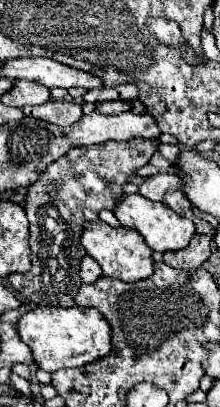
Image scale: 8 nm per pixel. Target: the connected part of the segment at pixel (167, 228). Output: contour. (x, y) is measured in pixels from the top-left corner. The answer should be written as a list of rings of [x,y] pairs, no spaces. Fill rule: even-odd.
[[[130,194],[124,196],[116,208],[114,208],[114,216],[120,220],[120,224],[128,230],[136,230],[144,242],[154,250],[154,252],[168,252],[168,250],[180,250],[184,246],[188,246],[188,240],[192,238],[192,232],[196,232],[194,224],[188,222],[186,218],[178,216],[176,212],[172,212],[168,206],[164,206],[162,202],[152,202],[140,194]]]

